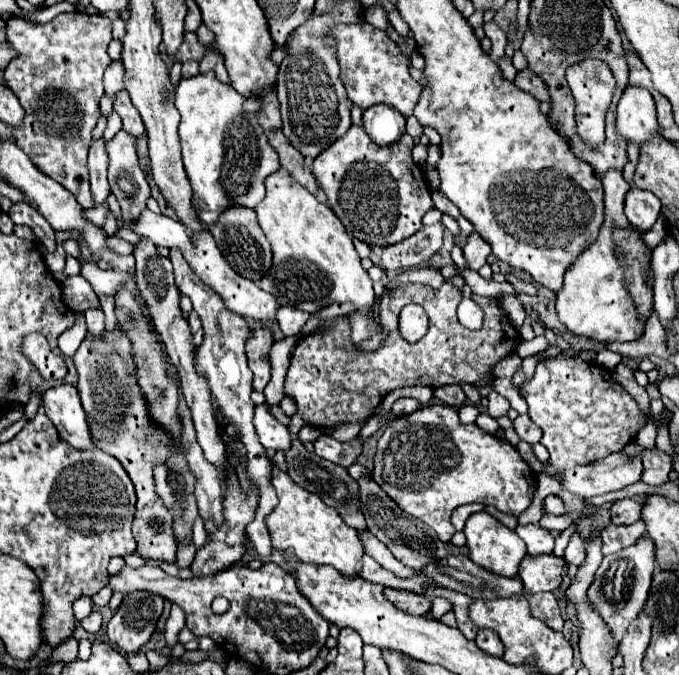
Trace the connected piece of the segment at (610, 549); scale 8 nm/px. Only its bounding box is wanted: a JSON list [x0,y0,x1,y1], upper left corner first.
[600,519,646,555]

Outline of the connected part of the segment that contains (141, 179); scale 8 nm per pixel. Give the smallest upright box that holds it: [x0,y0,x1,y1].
[106,131,150,225]

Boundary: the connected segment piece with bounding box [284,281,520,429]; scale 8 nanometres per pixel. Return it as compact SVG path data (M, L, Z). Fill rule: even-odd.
M444 281L438 291L428 285L410 283L384 293L378 313L386 341L374 353L360 353L354 349L354 343L348 341L348 325L336 325L336 329L328 329L328 333L302 337L292 351L292 361L284 383L286 395L296 401L296 413L308 425L320 429L332 427L340 421L364 425L382 399L396 387L428 385L436 389L450 383L476 383L482 377L492 379L492 367L502 357L514 353L516 345L520 343L520 333L500 307L494 307L488 297L480 295L472 295L472 301L482 307L484 325L478 331L460 325L456 317L460 299L462 291L450 281ZM402 303L422 305L430 319L428 335L416 343L408 343L398 333L398 315L402 311Z

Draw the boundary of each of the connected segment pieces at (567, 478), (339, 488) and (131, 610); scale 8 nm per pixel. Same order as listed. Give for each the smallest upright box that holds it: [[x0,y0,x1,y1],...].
[[564,441,644,497],[286,415,366,531],[108,593,164,653]]

